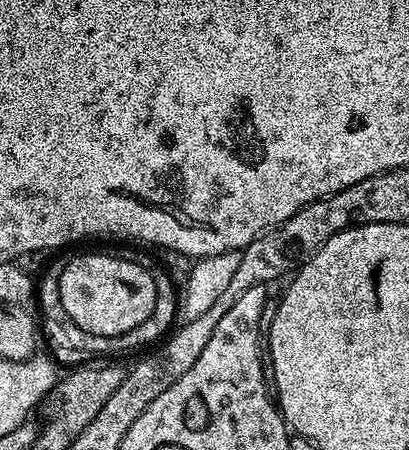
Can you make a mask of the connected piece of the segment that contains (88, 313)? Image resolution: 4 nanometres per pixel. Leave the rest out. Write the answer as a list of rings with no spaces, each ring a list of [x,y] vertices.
[[[73,254],[62,269],[60,295],[69,318],[86,333],[114,339],[142,325],[154,310],[156,282],[153,272],[120,255]]]

